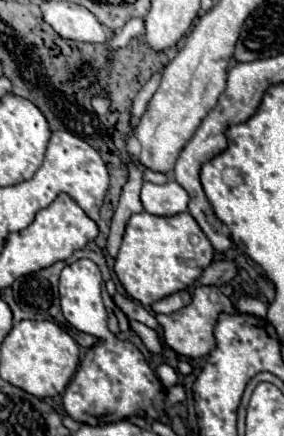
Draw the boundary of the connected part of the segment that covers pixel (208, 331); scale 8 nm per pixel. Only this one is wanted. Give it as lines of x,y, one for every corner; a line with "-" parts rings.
198,285
194,289
192,301
190,305
186,305
182,311
174,311
170,315
156,315
160,327
164,329
164,341
178,353
184,357
204,357
210,353
210,349
214,347
214,335
212,329
216,325
218,315
226,311
226,313
236,313
236,309
232,307
232,301
218,289
218,287
204,287

